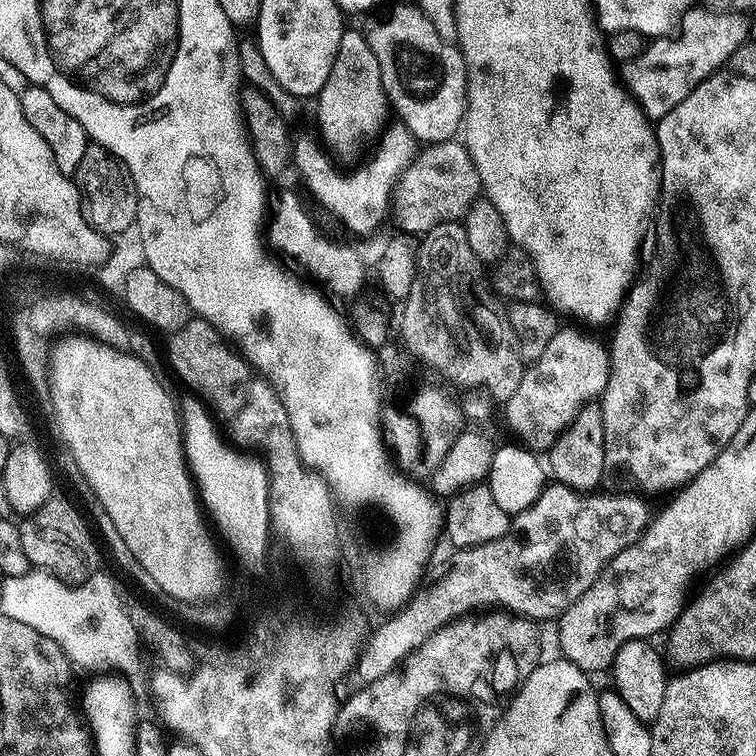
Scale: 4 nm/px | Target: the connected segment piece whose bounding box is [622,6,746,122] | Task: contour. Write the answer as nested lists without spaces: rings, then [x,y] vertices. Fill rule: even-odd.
[[[693,6],[680,17],[675,34],[653,39],[638,58],[623,65],[623,83],[649,121],[658,122],[670,114],[670,110],[690,94],[690,90],[727,65],[730,54],[734,54],[746,39],[744,20],[740,15],[736,10],[716,11]]]

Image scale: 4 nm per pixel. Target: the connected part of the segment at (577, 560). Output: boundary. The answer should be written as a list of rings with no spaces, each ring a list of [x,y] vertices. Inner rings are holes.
[[[555,482],[545,483],[542,494],[538,494],[538,498],[533,504],[526,510],[515,513],[511,517],[515,527],[512,528],[512,532],[505,536],[504,540],[497,541],[496,544],[484,545],[483,548],[472,549],[469,552],[460,552],[459,555],[455,555],[454,558],[450,558],[443,565],[445,567],[438,574],[430,575],[427,587],[424,588],[423,592],[420,592],[420,596],[414,597],[409,600],[403,608],[399,609],[399,619],[395,623],[387,624],[384,628],[379,625],[375,625],[371,629],[372,637],[367,637],[366,650],[361,651],[359,659],[356,661],[354,669],[355,675],[361,676],[361,681],[367,682],[369,680],[377,680],[392,671],[393,668],[397,667],[404,659],[413,652],[418,646],[437,631],[437,629],[448,624],[449,620],[459,618],[467,615],[469,612],[475,610],[486,610],[491,606],[499,606],[501,609],[507,610],[518,616],[527,616],[529,620],[537,622],[543,622],[543,620],[555,621],[559,617],[560,613],[565,612],[574,601],[584,594],[586,590],[590,588],[592,583],[600,576],[601,570],[608,565],[622,550],[626,550],[626,546],[630,546],[636,540],[639,540],[640,535],[644,533],[644,529],[648,527],[650,523],[650,511],[643,504],[641,497],[636,494],[628,494],[632,496],[600,496],[601,494],[585,494],[583,492],[576,492],[573,488],[567,488],[565,484],[557,484]]]

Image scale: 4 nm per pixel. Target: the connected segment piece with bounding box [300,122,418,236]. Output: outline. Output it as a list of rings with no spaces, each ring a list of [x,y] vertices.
[[[399,122],[392,123],[389,123],[382,133],[378,147],[375,149],[376,157],[369,164],[361,163],[356,166],[361,166],[361,168],[354,169],[349,176],[335,172],[332,169],[333,161],[319,147],[310,149],[308,156],[300,160],[301,174],[308,180],[316,179],[309,182],[309,190],[350,231],[357,232],[360,236],[374,231],[383,220],[386,220],[390,212],[391,190],[395,187],[395,182],[399,179],[401,172],[408,167],[409,161],[416,156],[418,151],[418,141],[410,134],[408,127]]]

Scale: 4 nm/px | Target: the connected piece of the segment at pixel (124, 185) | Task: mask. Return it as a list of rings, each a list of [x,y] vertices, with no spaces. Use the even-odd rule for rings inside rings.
[[[89,143],[88,149],[82,154],[82,160],[78,162],[74,179],[76,189],[80,191],[80,209],[90,227],[109,238],[122,235],[127,228],[135,229],[141,198],[136,192],[132,175],[101,144]]]

